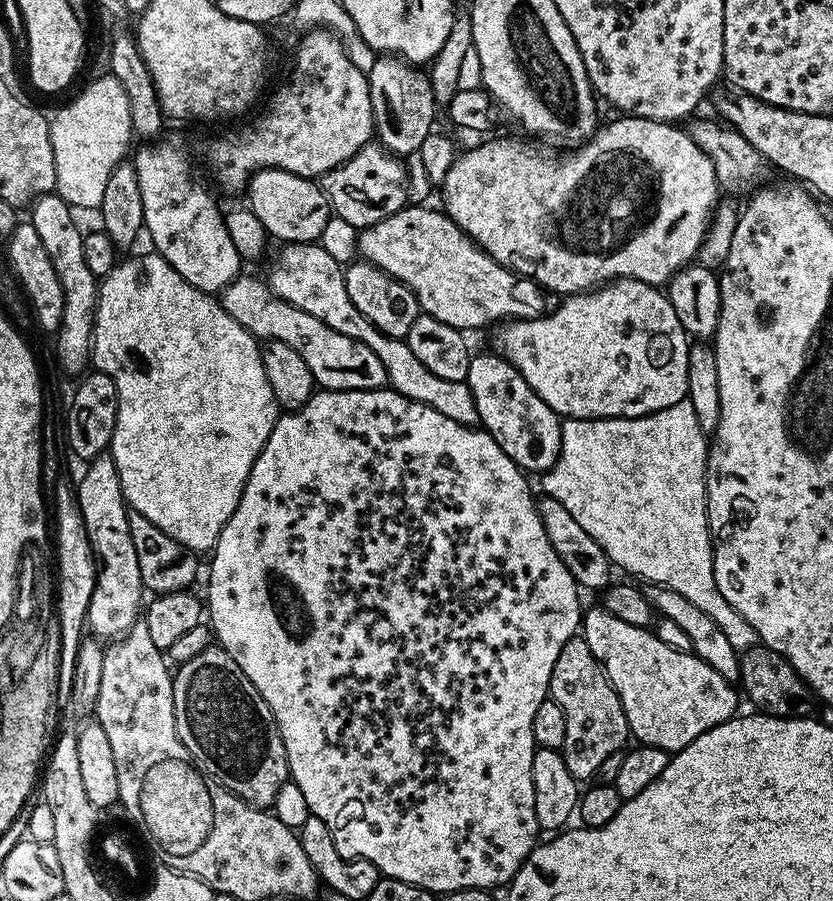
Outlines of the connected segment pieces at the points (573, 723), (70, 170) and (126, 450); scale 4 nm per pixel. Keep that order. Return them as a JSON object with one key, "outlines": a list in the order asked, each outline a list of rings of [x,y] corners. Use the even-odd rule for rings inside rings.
{"outlines":[[[[583,635],[572,636],[570,642],[562,646],[562,654],[558,654],[558,662],[554,662],[554,674],[550,674],[548,691],[551,699],[562,706],[562,714],[566,714],[566,742],[562,749],[566,770],[570,770],[578,782],[591,781],[602,762],[625,747],[630,733],[616,688],[609,682],[600,660],[594,658],[590,646],[586,646]]],[[[103,75],[90,81],[50,120],[50,142],[56,171],[55,195],[61,196],[73,210],[99,209],[110,174],[129,155],[128,143],[134,140],[126,90],[118,78]]],[[[148,250],[145,256],[136,256],[133,260],[121,259],[110,275],[103,277],[98,284],[100,297],[96,299],[96,321],[92,331],[91,363],[95,371],[105,372],[114,378],[114,386],[118,390],[118,414],[110,445],[110,455],[118,466],[118,478],[122,482],[124,499],[129,509],[158,526],[170,538],[174,538],[182,546],[197,554],[207,553],[215,548],[217,538],[222,534],[230,514],[238,506],[242,498],[242,490],[248,481],[250,470],[258,458],[258,454],[266,446],[270,438],[270,430],[274,430],[278,415],[278,405],[274,398],[274,390],[270,390],[270,382],[266,382],[266,370],[262,370],[260,344],[255,336],[251,336],[230,314],[226,314],[215,295],[198,290],[166,262],[155,250]]]]}

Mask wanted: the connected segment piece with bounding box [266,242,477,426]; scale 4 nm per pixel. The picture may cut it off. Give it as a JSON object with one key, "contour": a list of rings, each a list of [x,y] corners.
{"contour":[[[319,242],[311,244],[285,243],[284,248],[276,256],[276,261],[268,268],[266,283],[269,290],[278,298],[298,306],[298,310],[306,310],[306,314],[314,314],[314,318],[322,318],[326,326],[338,330],[338,334],[346,334],[346,338],[354,338],[358,342],[366,342],[378,358],[382,358],[382,366],[388,371],[388,384],[393,392],[402,394],[414,402],[422,402],[438,414],[446,414],[446,418],[454,418],[454,422],[469,426],[477,423],[474,394],[470,394],[467,383],[463,380],[450,382],[446,378],[438,378],[438,374],[430,374],[414,350],[410,350],[407,339],[399,340],[393,336],[382,334],[354,302],[350,302],[350,294],[346,294],[346,278],[344,268],[330,257]]]}

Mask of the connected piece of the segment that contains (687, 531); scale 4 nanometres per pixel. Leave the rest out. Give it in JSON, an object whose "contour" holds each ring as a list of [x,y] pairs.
{"contour":[[[688,399],[679,400],[674,406],[670,406],[666,410],[651,412],[648,416],[639,416],[633,420],[626,418],[610,418],[609,420],[565,419],[561,423],[560,429],[562,430],[562,446],[554,466],[549,472],[543,473],[543,495],[562,502],[562,506],[566,506],[567,512],[580,523],[582,530],[586,530],[586,534],[590,534],[590,538],[594,538],[594,542],[598,542],[598,546],[602,546],[602,550],[608,555],[608,559],[619,571],[621,568],[622,571],[629,572],[632,576],[641,576],[641,581],[649,584],[660,584],[663,588],[670,590],[678,590],[678,594],[682,594],[682,598],[694,602],[694,606],[698,606],[698,610],[710,614],[710,618],[714,618],[714,622],[718,622],[718,626],[722,626],[726,638],[730,638],[730,646],[734,646],[737,652],[743,654],[746,649],[757,647],[758,637],[754,626],[750,626],[750,622],[746,622],[746,618],[742,618],[742,614],[738,614],[738,610],[734,610],[734,606],[730,606],[730,602],[726,602],[726,598],[722,598],[722,594],[714,582],[712,535],[708,532],[708,450],[710,440],[702,430],[702,426],[698,426],[698,417],[694,414],[694,406],[690,406]]]}

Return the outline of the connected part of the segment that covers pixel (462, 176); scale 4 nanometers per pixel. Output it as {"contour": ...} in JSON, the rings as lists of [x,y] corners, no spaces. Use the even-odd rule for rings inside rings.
{"contour":[[[627,114],[619,117],[621,120],[612,120],[608,128],[597,127],[594,135],[579,145],[569,156],[555,156],[547,147],[536,142],[524,140],[488,140],[469,152],[461,151],[456,161],[450,166],[450,174],[446,174],[442,191],[444,191],[443,211],[455,222],[477,245],[490,254],[496,262],[515,272],[517,277],[533,280],[552,292],[561,292],[561,297],[574,296],[578,292],[595,290],[614,280],[641,280],[647,284],[657,286],[667,285],[675,272],[681,268],[688,267],[697,259],[700,243],[704,241],[708,230],[712,213],[716,211],[718,203],[718,185],[716,183],[716,171],[712,160],[702,151],[690,138],[683,127],[672,122],[663,120],[647,120],[641,116],[629,116]]]}

